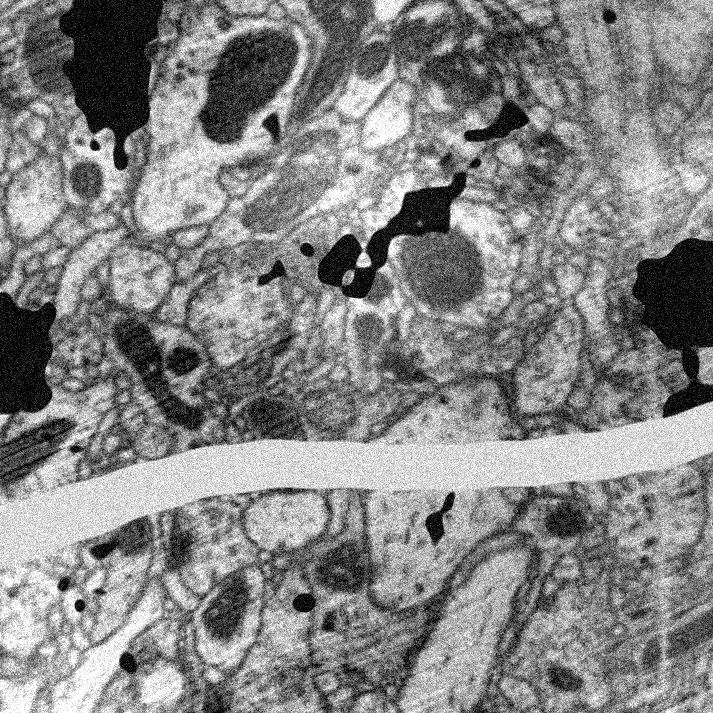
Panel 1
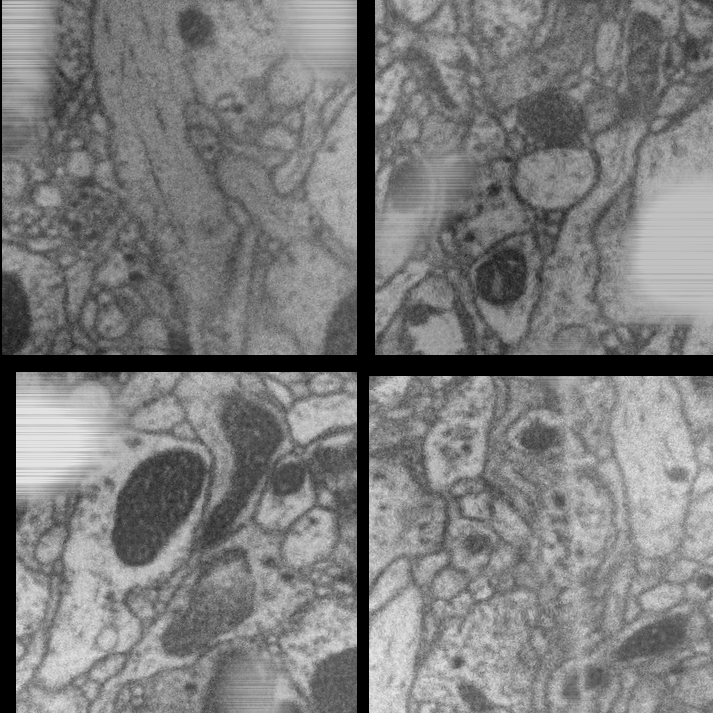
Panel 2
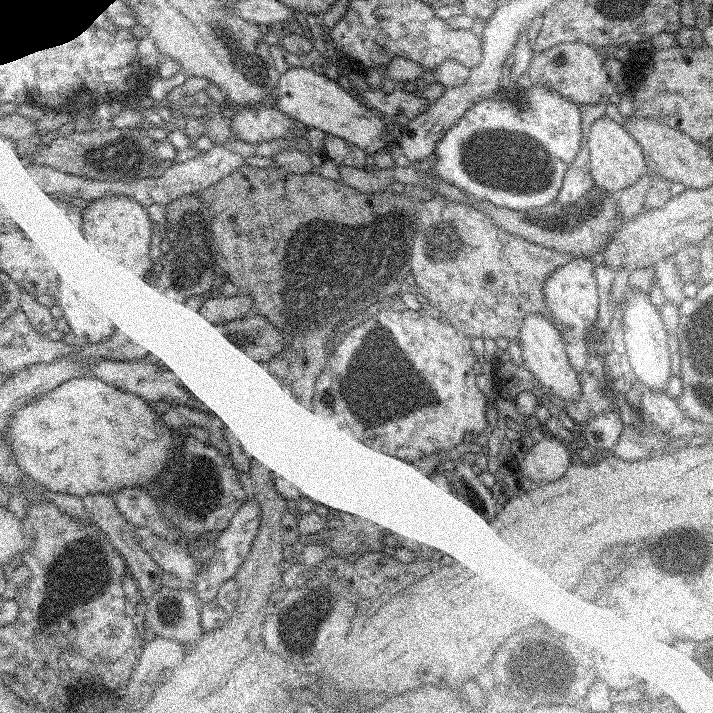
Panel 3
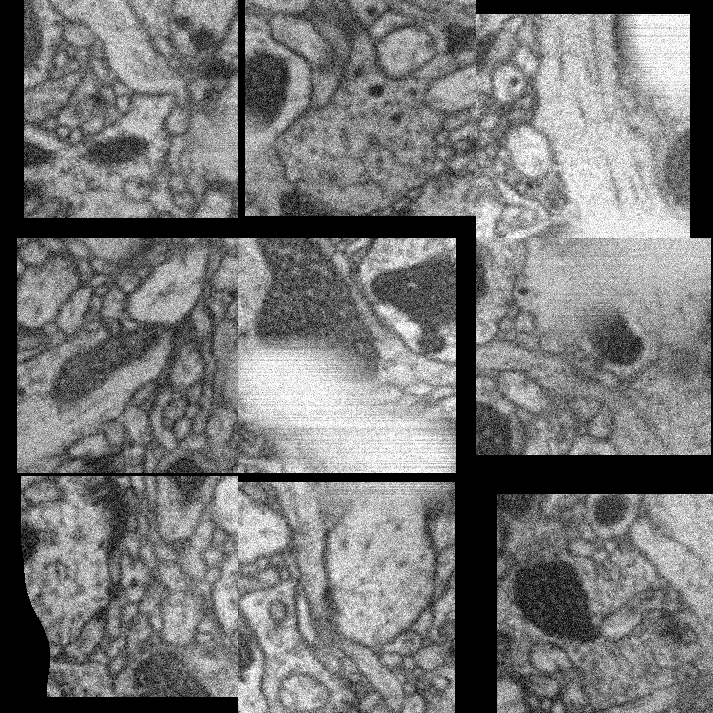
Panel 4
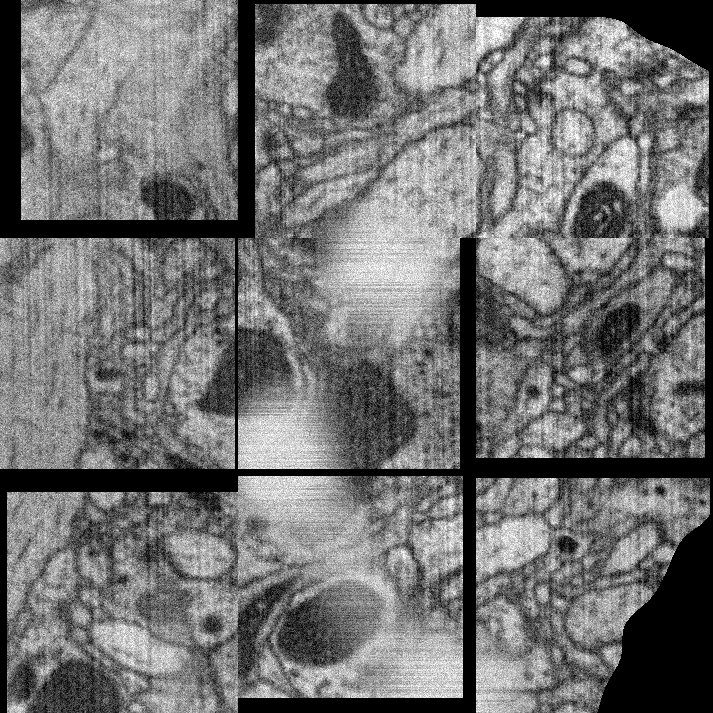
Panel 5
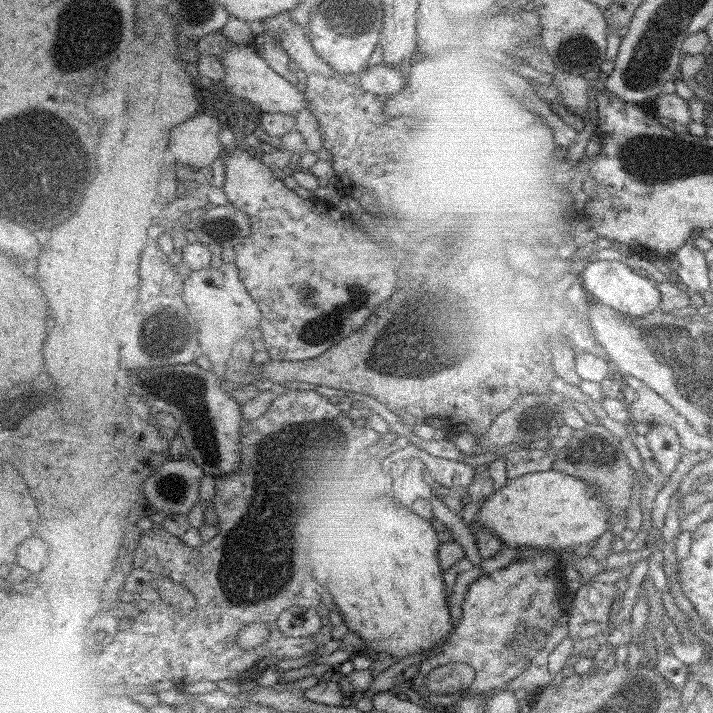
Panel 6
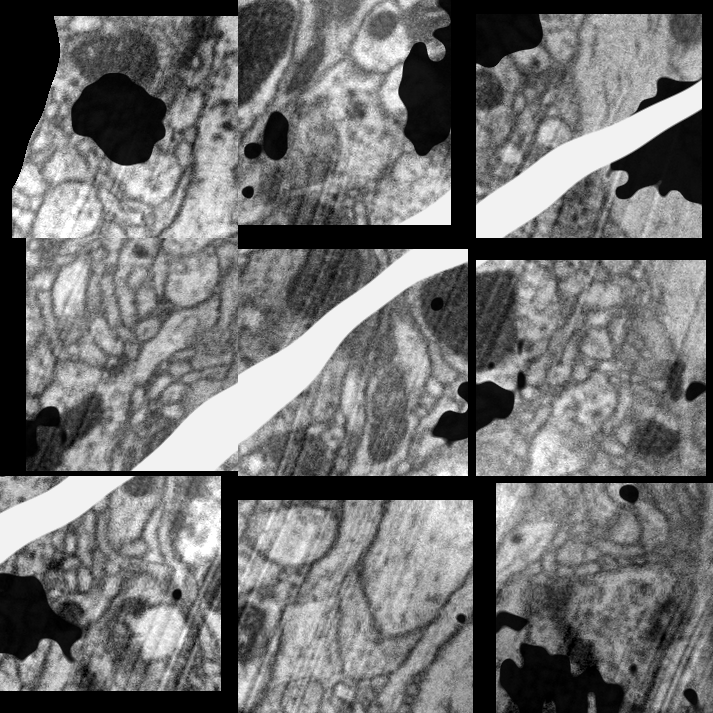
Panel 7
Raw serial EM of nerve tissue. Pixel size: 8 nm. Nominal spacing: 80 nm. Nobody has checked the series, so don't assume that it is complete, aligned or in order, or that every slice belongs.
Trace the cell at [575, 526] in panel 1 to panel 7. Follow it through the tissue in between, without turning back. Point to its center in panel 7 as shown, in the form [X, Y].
[602, 512]

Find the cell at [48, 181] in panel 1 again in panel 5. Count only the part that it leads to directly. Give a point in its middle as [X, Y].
[597, 617]

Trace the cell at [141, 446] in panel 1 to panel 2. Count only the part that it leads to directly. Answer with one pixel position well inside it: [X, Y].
[441, 137]

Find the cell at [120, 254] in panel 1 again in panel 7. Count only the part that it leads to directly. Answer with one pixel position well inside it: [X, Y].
[193, 280]

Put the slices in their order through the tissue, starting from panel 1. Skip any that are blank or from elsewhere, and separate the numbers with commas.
1, 2, 7, 5, 3, 4, 6

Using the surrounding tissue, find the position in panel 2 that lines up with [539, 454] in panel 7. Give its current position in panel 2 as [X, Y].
[428, 464]

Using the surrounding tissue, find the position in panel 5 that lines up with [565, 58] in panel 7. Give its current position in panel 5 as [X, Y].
[69, 557]

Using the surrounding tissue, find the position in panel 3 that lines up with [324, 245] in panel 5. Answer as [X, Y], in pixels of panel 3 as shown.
[196, 465]

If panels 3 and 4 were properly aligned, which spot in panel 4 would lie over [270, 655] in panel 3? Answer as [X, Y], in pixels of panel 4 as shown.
[643, 379]

